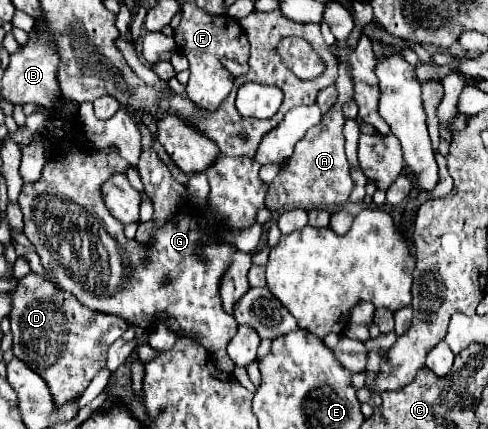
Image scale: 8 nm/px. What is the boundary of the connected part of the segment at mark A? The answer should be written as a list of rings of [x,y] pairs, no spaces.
[[[339,65],[339,77],[335,81],[337,91],[339,91],[339,99],[337,103],[329,109],[329,113],[323,115],[321,123],[311,127],[305,137],[301,141],[297,141],[295,151],[285,163],[283,169],[279,173],[279,177],[275,177],[275,181],[269,185],[269,193],[267,193],[267,207],[271,211],[289,211],[295,209],[295,197],[299,195],[299,191],[303,191],[303,195],[307,195],[305,203],[307,205],[319,205],[319,207],[333,207],[333,205],[343,205],[349,199],[349,193],[353,189],[353,181],[349,175],[349,163],[345,157],[345,137],[343,137],[343,113],[341,107],[343,103],[351,101],[351,79],[347,77],[347,69],[343,69],[343,65]]]

